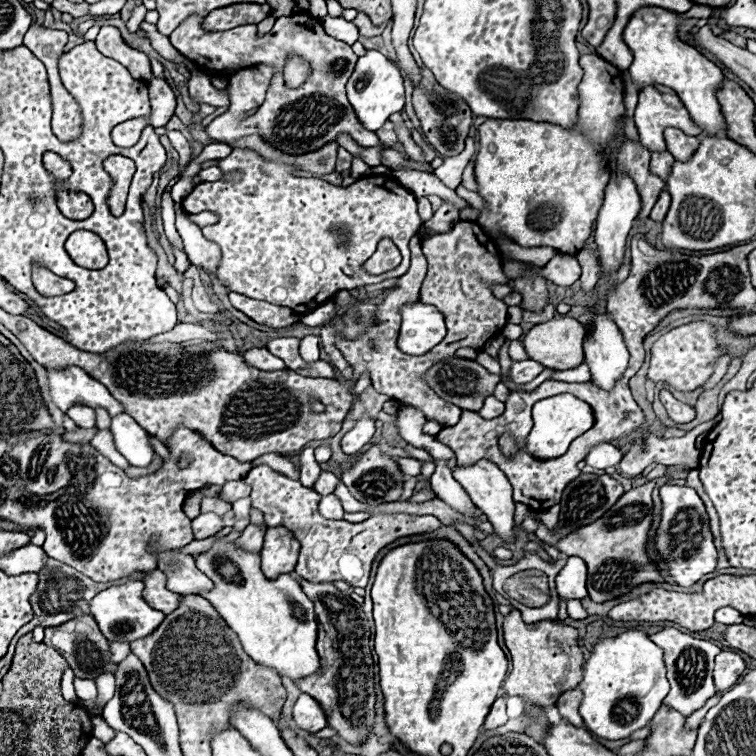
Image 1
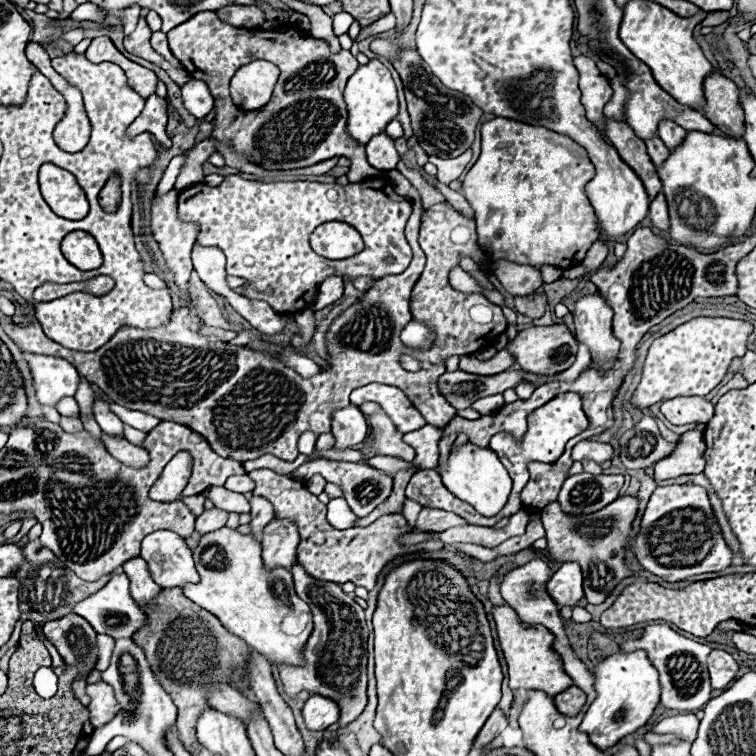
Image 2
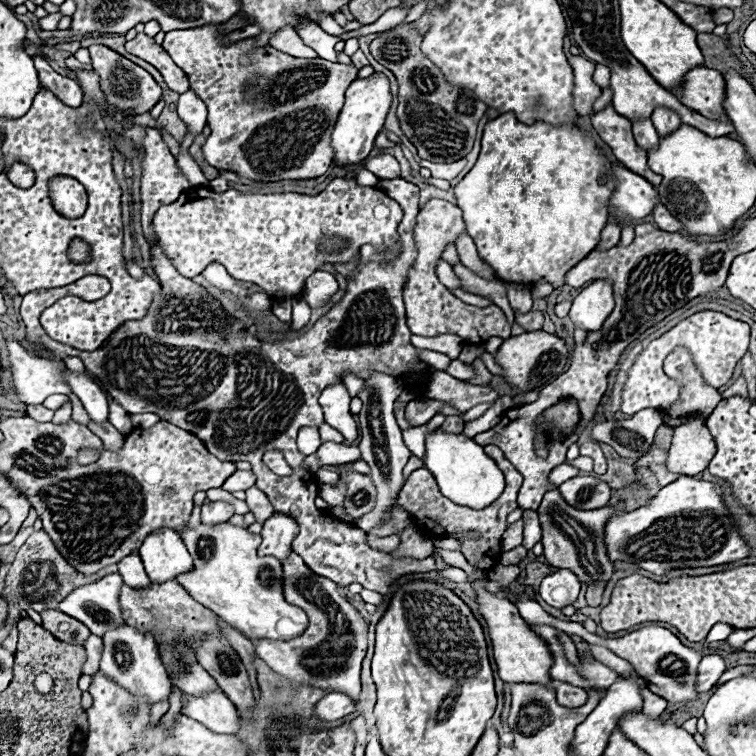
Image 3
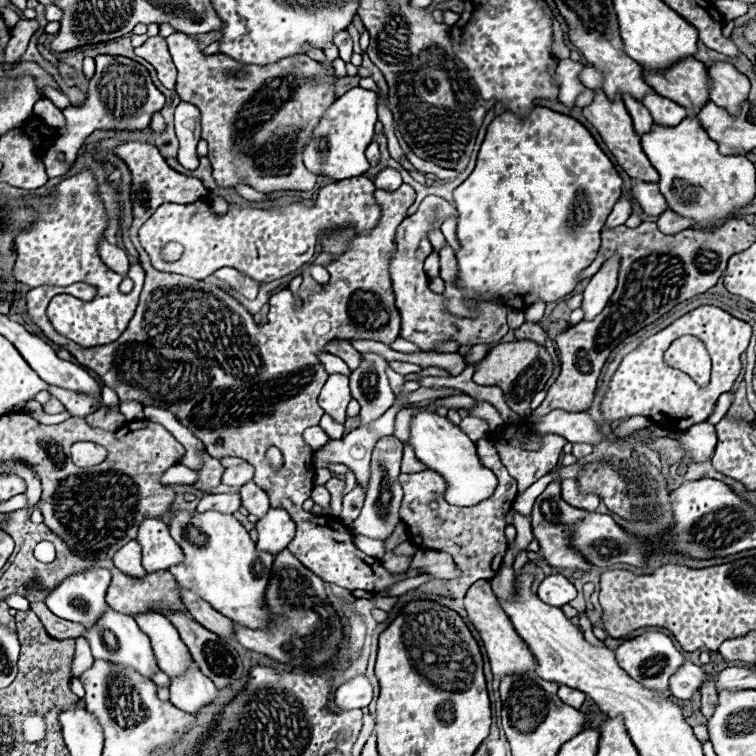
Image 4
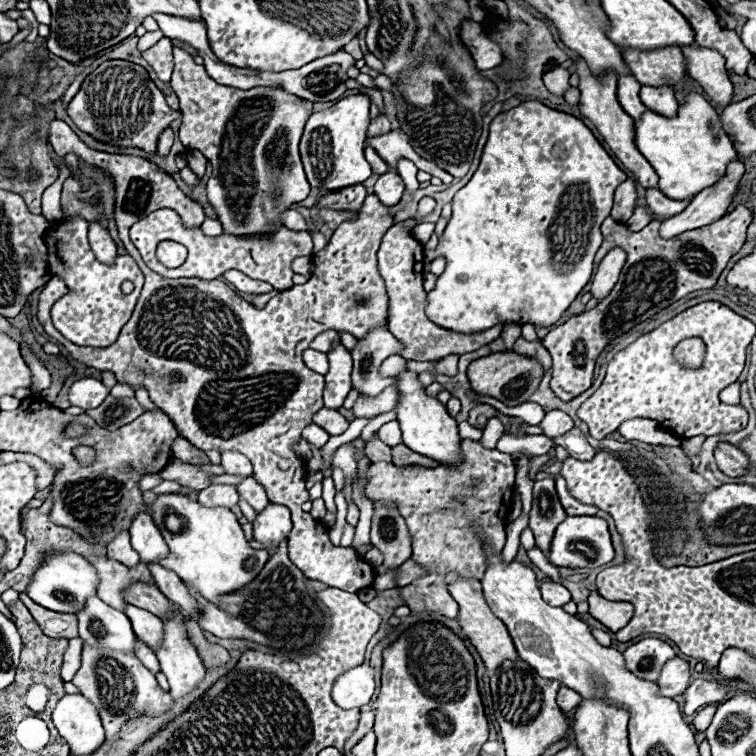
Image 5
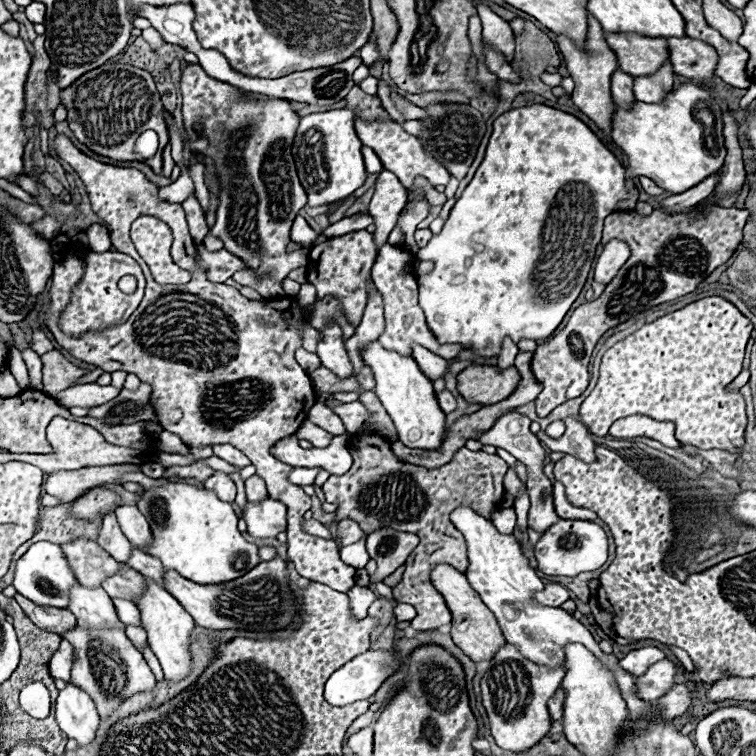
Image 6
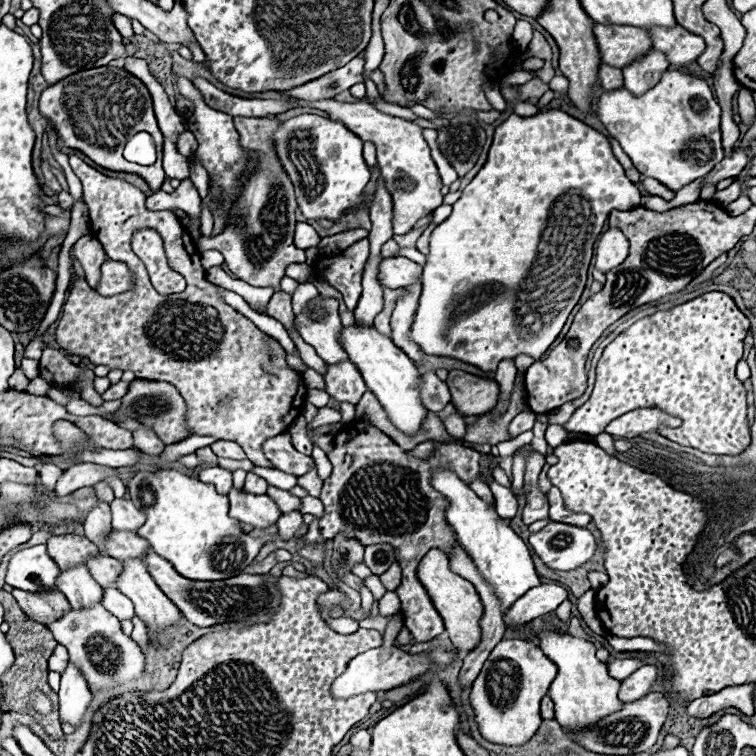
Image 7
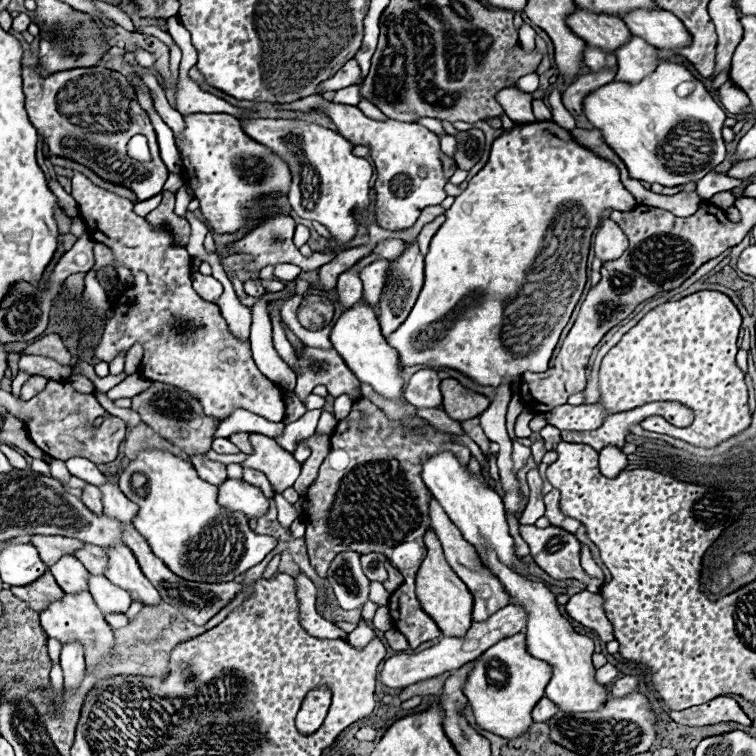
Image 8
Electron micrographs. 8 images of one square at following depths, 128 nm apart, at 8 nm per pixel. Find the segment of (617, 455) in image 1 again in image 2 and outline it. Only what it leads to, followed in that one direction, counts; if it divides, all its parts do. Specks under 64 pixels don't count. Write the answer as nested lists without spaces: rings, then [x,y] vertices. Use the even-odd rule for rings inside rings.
[[[584,440],[584,442],[578,442],[574,448],[572,448],[572,458],[574,460],[594,460],[596,464],[604,464],[606,460],[612,460],[612,446],[610,444],[602,444],[602,442],[590,442],[590,440]]]

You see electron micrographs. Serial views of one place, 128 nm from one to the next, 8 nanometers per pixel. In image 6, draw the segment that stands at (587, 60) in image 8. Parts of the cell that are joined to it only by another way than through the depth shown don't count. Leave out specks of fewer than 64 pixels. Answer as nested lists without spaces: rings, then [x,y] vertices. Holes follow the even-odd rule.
[[[622,70],[614,72],[614,76],[612,76],[612,98],[620,108],[630,110],[636,104],[632,88],[634,88],[634,78],[630,78],[630,74],[626,74]]]

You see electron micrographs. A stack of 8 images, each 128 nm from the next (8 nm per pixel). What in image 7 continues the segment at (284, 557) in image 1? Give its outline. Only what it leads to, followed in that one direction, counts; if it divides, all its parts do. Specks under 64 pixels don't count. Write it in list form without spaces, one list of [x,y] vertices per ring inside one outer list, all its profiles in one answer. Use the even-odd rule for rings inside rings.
[[[232,488],[230,494],[230,516],[240,520],[242,524],[250,524],[252,528],[268,528],[278,522],[282,516],[278,504],[262,494],[262,496],[250,496],[248,492]]]

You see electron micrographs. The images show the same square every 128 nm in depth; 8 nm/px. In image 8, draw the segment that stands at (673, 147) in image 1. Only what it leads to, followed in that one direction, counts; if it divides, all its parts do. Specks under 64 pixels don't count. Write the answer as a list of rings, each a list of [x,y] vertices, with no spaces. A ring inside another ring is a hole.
[[[632,38],[628,44],[618,48],[618,72],[616,80],[638,84],[642,78],[650,76],[650,72],[656,70],[656,66],[662,62],[658,58],[658,48],[646,44],[642,38]]]

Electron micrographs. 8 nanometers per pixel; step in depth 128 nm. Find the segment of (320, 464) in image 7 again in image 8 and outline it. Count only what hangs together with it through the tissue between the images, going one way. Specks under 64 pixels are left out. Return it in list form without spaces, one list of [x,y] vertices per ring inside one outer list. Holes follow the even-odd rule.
[[[322,410],[322,416],[320,416],[320,422],[318,422],[318,432],[320,434],[332,434],[334,432],[334,428],[336,428],[336,418],[330,414],[330,412],[326,412],[326,410]]]

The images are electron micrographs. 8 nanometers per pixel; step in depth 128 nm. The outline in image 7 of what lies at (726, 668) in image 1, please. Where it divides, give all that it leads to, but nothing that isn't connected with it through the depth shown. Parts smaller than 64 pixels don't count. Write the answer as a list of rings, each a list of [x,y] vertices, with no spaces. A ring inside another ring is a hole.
[[[646,664],[646,666],[638,668],[630,678],[626,678],[622,682],[618,698],[622,702],[640,700],[646,694],[650,694],[650,688],[656,684],[656,680],[658,680],[658,668],[654,664]]]

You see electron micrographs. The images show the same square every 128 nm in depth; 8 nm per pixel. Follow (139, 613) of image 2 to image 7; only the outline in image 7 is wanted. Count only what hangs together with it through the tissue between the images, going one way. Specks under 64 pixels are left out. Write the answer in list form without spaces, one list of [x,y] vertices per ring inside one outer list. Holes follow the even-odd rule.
[[[38,544],[12,556],[8,564],[6,584],[26,592],[44,592],[56,588],[58,576],[60,568],[48,556],[46,544]]]

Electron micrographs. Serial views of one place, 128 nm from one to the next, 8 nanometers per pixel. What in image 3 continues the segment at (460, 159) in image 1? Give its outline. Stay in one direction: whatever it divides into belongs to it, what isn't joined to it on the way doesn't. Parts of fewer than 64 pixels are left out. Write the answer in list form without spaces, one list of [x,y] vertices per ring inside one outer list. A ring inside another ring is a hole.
[[[466,158],[464,160],[458,160],[458,162],[452,162],[452,164],[434,164],[434,162],[428,162],[428,160],[422,160],[420,166],[424,168],[430,168],[432,170],[432,176],[434,178],[442,178],[442,180],[454,180],[462,168],[466,166]]]

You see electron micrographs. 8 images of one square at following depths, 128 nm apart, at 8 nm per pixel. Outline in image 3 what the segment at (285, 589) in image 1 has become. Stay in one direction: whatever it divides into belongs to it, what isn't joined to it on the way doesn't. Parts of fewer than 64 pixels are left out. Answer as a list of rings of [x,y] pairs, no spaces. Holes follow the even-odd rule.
[[[226,522],[216,526],[200,524],[180,536],[194,558],[194,570],[178,576],[176,580],[196,602],[214,610],[228,626],[236,628],[250,640],[292,640],[306,630],[306,612],[288,604],[284,598],[282,562],[272,556],[256,556],[260,534],[250,534],[248,530]]]

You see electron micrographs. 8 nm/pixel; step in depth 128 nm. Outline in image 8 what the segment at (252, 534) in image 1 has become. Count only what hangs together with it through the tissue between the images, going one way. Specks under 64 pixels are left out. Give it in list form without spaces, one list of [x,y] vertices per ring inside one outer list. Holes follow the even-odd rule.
[[[244,468],[244,478],[242,478],[242,480],[248,482],[248,484],[252,484],[252,486],[256,486],[256,488],[260,488],[260,490],[264,492],[266,498],[272,498],[272,496],[274,496],[272,486],[270,486],[268,478],[266,478],[262,472],[258,472],[258,470],[250,470],[250,468]]]

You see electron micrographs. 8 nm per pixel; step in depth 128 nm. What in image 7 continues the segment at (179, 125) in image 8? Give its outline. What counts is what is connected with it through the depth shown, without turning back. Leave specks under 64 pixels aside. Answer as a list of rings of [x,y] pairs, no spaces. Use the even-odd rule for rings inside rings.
[[[188,130],[182,132],[180,138],[178,138],[178,152],[180,152],[182,156],[192,156],[196,148],[198,148],[198,142],[196,142],[194,134],[188,132]]]

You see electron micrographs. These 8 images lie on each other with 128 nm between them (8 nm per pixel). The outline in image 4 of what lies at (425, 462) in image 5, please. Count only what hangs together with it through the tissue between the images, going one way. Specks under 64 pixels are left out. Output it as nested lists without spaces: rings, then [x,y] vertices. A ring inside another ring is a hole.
[[[404,446],[404,458],[402,458],[402,472],[418,472],[424,470],[426,466],[414,456],[412,446]]]

